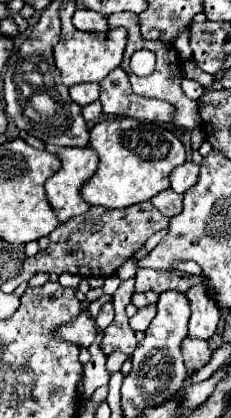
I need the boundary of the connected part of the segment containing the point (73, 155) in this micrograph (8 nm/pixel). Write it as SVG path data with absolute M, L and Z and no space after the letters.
M48 144L46 150L54 152L62 160L62 168L52 178L46 180L46 196L48 196L48 202L54 210L54 214L58 216L58 220L68 222L70 218L82 216L86 210L90 210L90 204L86 200L82 200L82 196L80 196L80 188L96 172L98 156L88 146L86 148L62 148L62 146Z

